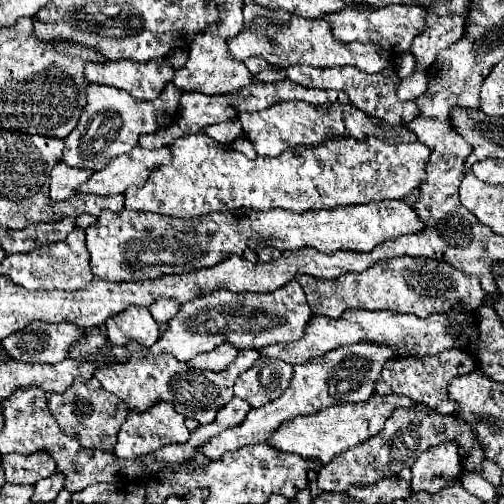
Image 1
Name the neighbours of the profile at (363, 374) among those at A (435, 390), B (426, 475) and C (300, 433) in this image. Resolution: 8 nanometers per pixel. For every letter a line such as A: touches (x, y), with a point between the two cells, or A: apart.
A: touches (381, 372)
B: apart
C: touches (318, 411)

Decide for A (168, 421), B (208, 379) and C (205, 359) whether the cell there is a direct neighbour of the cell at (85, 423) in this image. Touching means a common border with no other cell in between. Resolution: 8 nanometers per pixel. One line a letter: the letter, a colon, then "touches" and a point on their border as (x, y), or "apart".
A: touches (119, 430)
B: touches (120, 399)
C: apart

